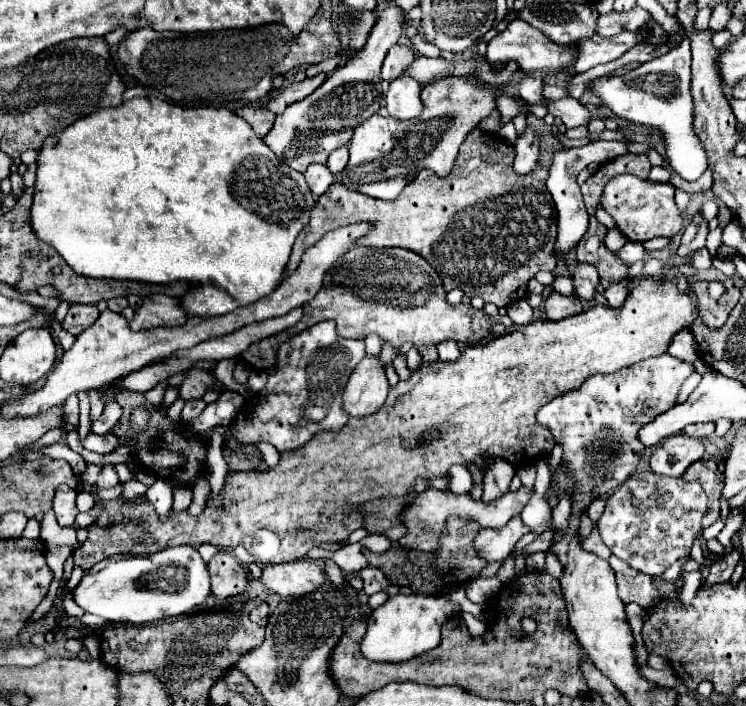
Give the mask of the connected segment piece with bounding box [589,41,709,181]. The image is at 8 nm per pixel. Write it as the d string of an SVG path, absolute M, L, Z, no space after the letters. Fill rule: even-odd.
M683 41L679 47L671 49L663 57L647 61L621 77L611 77L611 79L599 77L599 79L591 81L589 87L603 99L603 105L609 107L617 117L661 129L667 163L679 177L683 177L685 181L697 181L707 171L707 167L709 167L707 155L693 129L695 109L693 109L693 97L691 97L691 51L689 51L687 41ZM655 71L677 79L677 91L673 95L657 97L645 89L645 77Z

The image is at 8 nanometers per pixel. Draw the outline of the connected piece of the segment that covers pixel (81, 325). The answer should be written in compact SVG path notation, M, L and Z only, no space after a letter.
M73 303L67 311L67 317L61 321L61 327L65 331L69 331L71 335L79 335L83 329L91 327L95 323L95 319L99 317L99 311L95 305L79 305Z

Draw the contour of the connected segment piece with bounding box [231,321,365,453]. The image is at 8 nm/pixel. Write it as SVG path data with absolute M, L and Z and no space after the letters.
M321 321L291 339L287 339L279 347L279 359L277 359L277 373L273 373L267 381L267 385L251 399L245 401L241 411L235 415L231 423L231 433L237 441L241 443L271 443L277 447L279 453L295 451L303 447L307 441L311 441L317 433L321 431L339 431L349 417L343 413L341 397L345 383L351 375L351 371L357 367L357 363L365 357L365 343L355 341L355 339L341 339L335 333L335 323L333 321Z

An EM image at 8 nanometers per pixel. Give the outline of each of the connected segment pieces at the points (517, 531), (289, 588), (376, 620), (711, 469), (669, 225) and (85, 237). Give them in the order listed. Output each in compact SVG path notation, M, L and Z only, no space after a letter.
M513 517L503 529L481 529L475 537L475 551L487 563L503 561L513 553L515 543L527 533L529 529L523 525L521 517Z
M297 559L277 565L261 565L261 583L283 599L311 593L327 583L327 577L319 565L307 559Z
M403 595L389 597L387 603L373 609L367 617L367 635L361 643L361 653L369 661L381 663L403 663L435 649L441 641L441 625L451 613L457 613L459 605L443 597L431 595Z
M715 455L709 459L701 459L699 463L691 463L683 473L685 481L697 481L709 497L709 509L703 517L703 527L713 525L719 519L719 497L725 477L723 471L725 471L725 457Z
M615 175L603 189L601 203L615 219L619 231L631 241L647 241L653 237L675 237L683 229L681 211L675 205L675 187L671 183L643 181L635 175Z
M135 97L123 101L119 107L95 111L87 117L77 119L63 131L45 139L37 153L35 193L31 205L31 229L37 239L49 243L67 265L93 279L119 279L119 281L141 281L141 283L173 283L179 279L195 281L195 289L183 297L183 309L187 313L199 313L201 317L213 317L234 311L269 295L279 285L283 269L289 261L289 253L295 237L307 225L309 213L315 205L315 197L309 191L305 177L285 165L261 137L255 135L251 125L237 113L225 107L179 107L161 99Z

